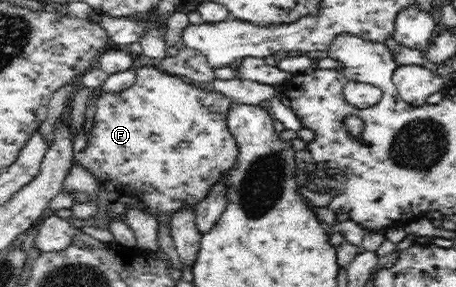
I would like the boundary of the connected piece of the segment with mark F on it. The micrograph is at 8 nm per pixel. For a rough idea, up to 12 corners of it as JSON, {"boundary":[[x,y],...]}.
{"boundary":[[157,66],[95,101],[96,227],[197,206],[231,97]]}

